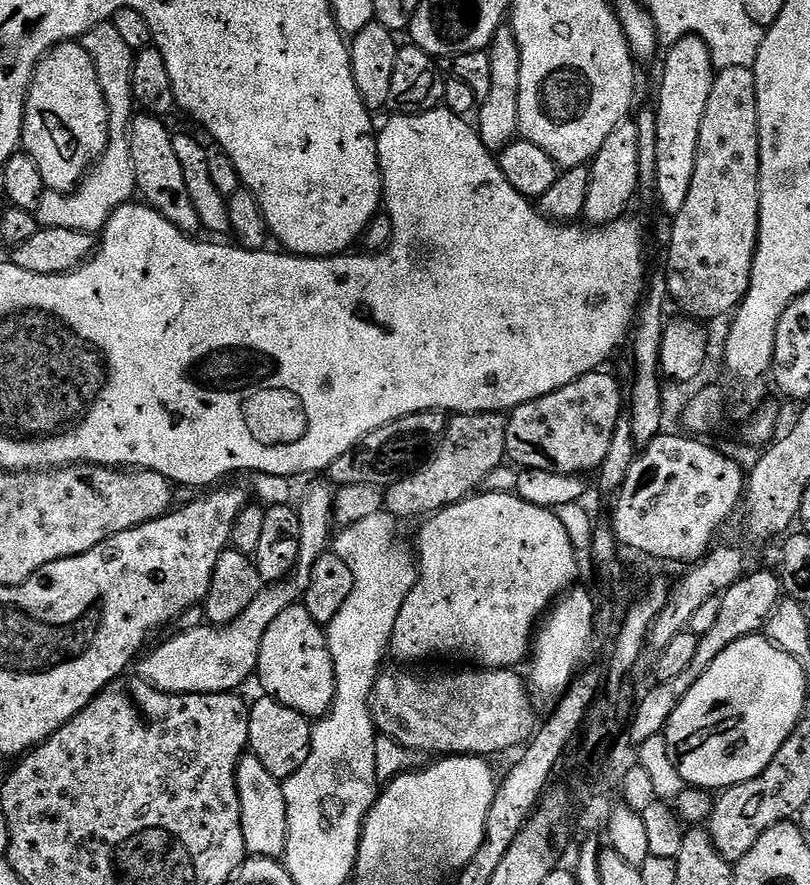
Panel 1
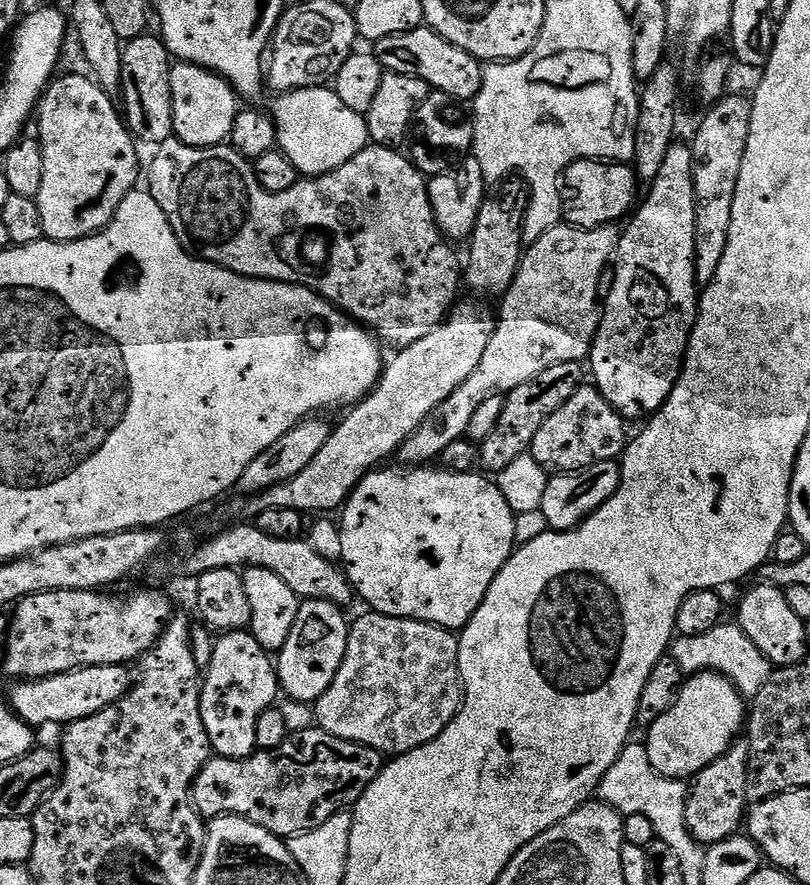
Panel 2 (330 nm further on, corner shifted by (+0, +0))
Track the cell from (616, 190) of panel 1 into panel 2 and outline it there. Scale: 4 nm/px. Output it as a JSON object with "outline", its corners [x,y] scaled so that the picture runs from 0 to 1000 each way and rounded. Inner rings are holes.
{"outline":[[[749,253],[747,258],[709,258],[705,255],[688,255],[681,258],[674,264],[669,264],[669,269],[656,272],[651,277],[649,284],[642,290],[642,303],[637,307],[635,319],[622,331],[616,340],[617,353],[615,348],[615,360],[612,362],[612,372],[605,382],[605,386],[600,391],[600,400],[595,400],[595,409],[590,409],[590,418],[585,418],[585,423],[580,423],[580,427],[575,427],[575,432],[570,436],[565,436],[565,441],[560,441],[560,445],[556,445],[556,450],[551,450],[551,454],[546,454],[546,459],[541,459],[526,472],[526,477],[521,477],[521,481],[516,481],[516,486],[509,494],[495,504],[491,512],[491,520],[499,527],[523,527],[530,522],[537,521],[546,513],[546,508],[551,508],[551,504],[556,504],[556,499],[562,497],[572,497],[577,494],[578,482],[580,481],[580,471],[590,464],[590,459],[595,459],[595,454],[606,447],[616,447],[626,445],[636,441],[640,436],[644,436],[644,432],[654,432],[659,427],[664,427],[664,423],[669,423],[669,418],[679,418],[679,414],[689,414],[694,409],[717,409],[725,408],[726,399],[731,397],[731,388],[736,381],[736,374],[741,367],[741,354],[743,351],[743,325],[741,330],[741,315],[746,312],[746,302],[757,297],[760,279],[765,272],[767,259],[760,253]]]}

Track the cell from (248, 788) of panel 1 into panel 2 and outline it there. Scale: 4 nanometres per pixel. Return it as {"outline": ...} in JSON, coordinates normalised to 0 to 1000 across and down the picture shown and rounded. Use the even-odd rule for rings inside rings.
{"outline":[[[127,750],[110,755],[91,755],[72,764],[58,764],[51,768],[20,771],[15,777],[12,799],[25,812],[41,820],[74,818],[83,820],[111,811],[157,786],[165,776],[165,764],[152,750]]]}

